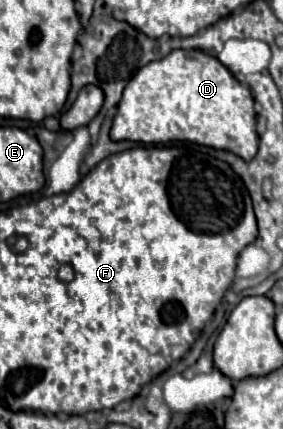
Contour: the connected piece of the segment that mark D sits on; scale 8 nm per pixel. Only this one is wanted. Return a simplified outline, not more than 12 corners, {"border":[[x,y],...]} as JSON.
{"border":[[172,50],[124,88],[110,138],[250,162],[256,108],[216,56]]}

